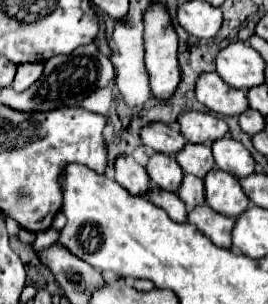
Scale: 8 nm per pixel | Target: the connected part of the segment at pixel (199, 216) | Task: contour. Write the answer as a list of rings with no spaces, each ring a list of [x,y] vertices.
[[[197,206],[189,212],[189,218],[187,218],[193,226],[197,226],[215,246],[221,246],[221,248],[231,248],[233,242],[231,242],[231,230],[235,226],[235,220],[233,218],[227,218],[219,212],[215,212],[211,206]]]

